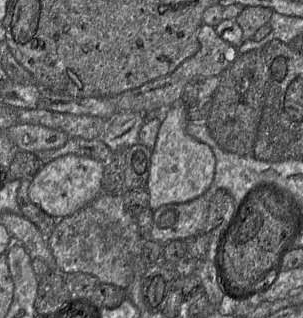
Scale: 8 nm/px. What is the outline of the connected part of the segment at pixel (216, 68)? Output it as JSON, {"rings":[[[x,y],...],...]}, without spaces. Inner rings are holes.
{"rings":[[[202,24],[198,41],[199,51],[165,76],[165,82],[170,82],[170,90],[164,90],[163,110],[180,102],[184,84],[220,76],[239,56],[237,48],[224,41],[209,25]]]}

